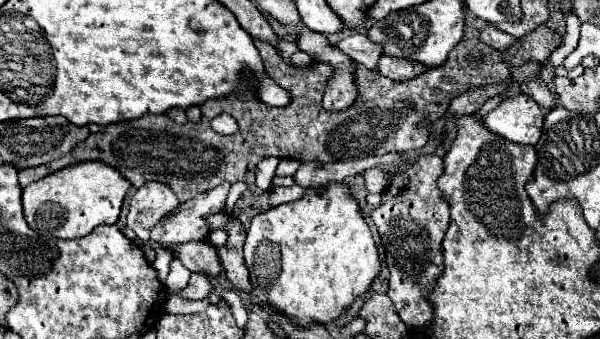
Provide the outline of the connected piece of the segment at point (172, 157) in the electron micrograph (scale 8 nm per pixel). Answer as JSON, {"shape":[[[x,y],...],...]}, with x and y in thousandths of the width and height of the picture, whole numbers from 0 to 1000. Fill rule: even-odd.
{"shape":[[[902,74],[892,97],[862,115],[855,139],[845,150],[818,145],[812,127],[798,115],[772,115],[748,156],[745,180],[732,192],[732,204],[715,204],[712,215],[685,233],[685,239],[655,239],[638,227],[632,209],[605,204],[595,186],[595,239],[605,263],[605,286],[598,286],[598,310],[565,333],[545,333],[535,310],[535,286],[545,239],[552,233],[552,198],[535,186],[518,186],[512,198],[492,198],[468,174],[458,139],[425,121],[425,139],[435,156],[442,209],[465,245],[472,263],[488,274],[488,304],[478,322],[452,322],[432,304],[422,257],[405,257],[398,286],[345,298],[335,327],[338,351],[332,369],[308,363],[295,369],[278,339],[265,345],[235,345],[225,357],[202,357],[192,369],[172,375],[165,392],[152,392],[138,422],[132,422],[112,463],[85,475],[78,487],[35,499],[32,540],[35,552],[72,528],[75,516],[98,504],[105,493],[125,487],[132,475],[168,475],[195,499],[222,552],[242,546],[248,534],[265,534],[282,546],[295,587],[305,599],[322,587],[325,575],[348,563],[368,534],[395,540],[408,534],[412,552],[425,540],[425,493],[442,463],[462,469],[495,469],[505,481],[528,481],[538,493],[542,481],[575,475],[612,457],[642,457],[655,445],[688,445],[702,440],[715,392],[698,375],[702,357],[728,357],[745,322],[748,298],[762,280],[775,274],[785,257],[832,245],[852,233],[848,186],[872,192],[882,174],[908,180],[928,139],[935,115],[922,97],[918,80]],[[368,333],[382,333],[398,363],[398,392],[375,404],[352,381],[348,357]]]}

